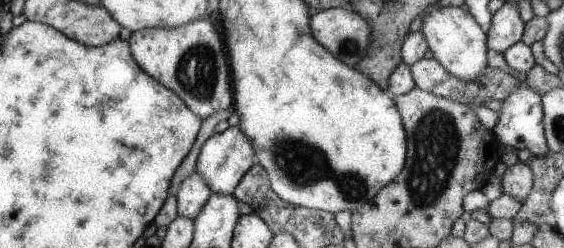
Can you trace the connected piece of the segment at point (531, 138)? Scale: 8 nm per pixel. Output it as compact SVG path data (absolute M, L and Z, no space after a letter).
M523 85L516 89L505 101L501 102L498 118L493 132L500 138L501 144L514 149L527 149L531 154L541 157L548 152L544 137L543 106L540 95Z

